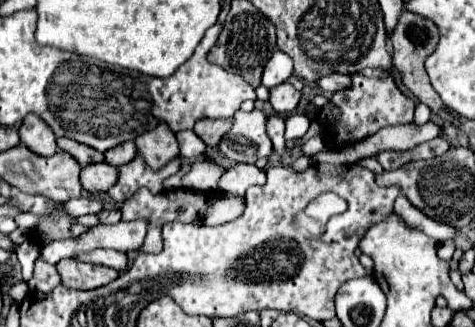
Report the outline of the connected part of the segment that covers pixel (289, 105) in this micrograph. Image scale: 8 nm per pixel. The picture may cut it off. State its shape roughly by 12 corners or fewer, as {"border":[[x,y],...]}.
{"border":[[289,82],[269,90],[269,102],[277,114],[297,108],[301,92]]}

